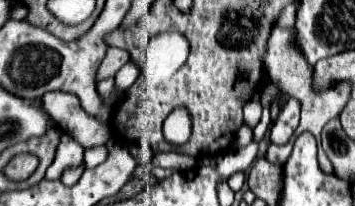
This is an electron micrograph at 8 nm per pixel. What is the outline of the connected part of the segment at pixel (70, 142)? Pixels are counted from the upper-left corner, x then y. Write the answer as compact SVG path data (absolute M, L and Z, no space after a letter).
M61 134L61 142L57 146L57 154L53 164L47 168L49 180L59 180L67 168L75 168L83 164L83 146L73 140L69 134Z

